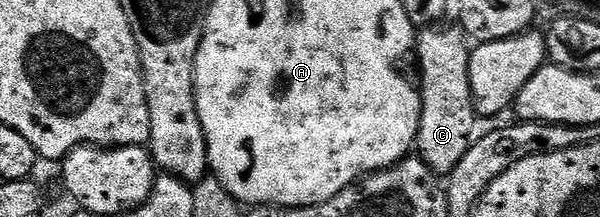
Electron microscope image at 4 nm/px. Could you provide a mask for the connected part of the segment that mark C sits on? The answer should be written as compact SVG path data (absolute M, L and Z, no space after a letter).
M430 25L425 28L426 31L417 36L416 39L416 55L418 51L418 67L422 70L422 83L420 82L420 94L422 97L422 112L420 113L420 125L418 126L418 137L416 140L417 154L423 159L430 168L434 170L434 174L439 177L449 177L452 169L456 169L456 165L460 165L460 157L464 157L464 153L468 153L471 143L476 138L476 130L474 131L474 119L476 120L476 112L474 110L474 98L472 97L472 85L468 81L468 61L470 60L471 48L466 47L468 44L468 36L461 26L442 27L443 25Z

